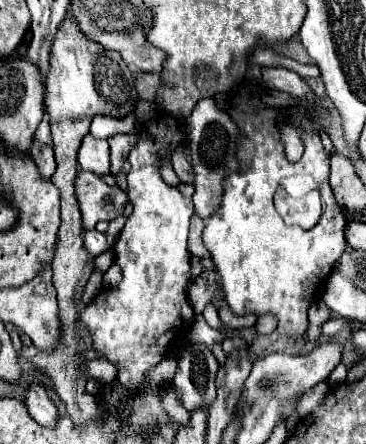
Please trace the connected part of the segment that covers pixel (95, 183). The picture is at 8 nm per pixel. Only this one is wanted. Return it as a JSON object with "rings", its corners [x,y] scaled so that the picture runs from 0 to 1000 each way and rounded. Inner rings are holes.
{"rings":[[[216,387],[205,401],[205,441],[216,455],[227,514],[249,518],[276,495],[314,495],[336,486],[347,437],[325,423],[303,423],[270,392]]]}

